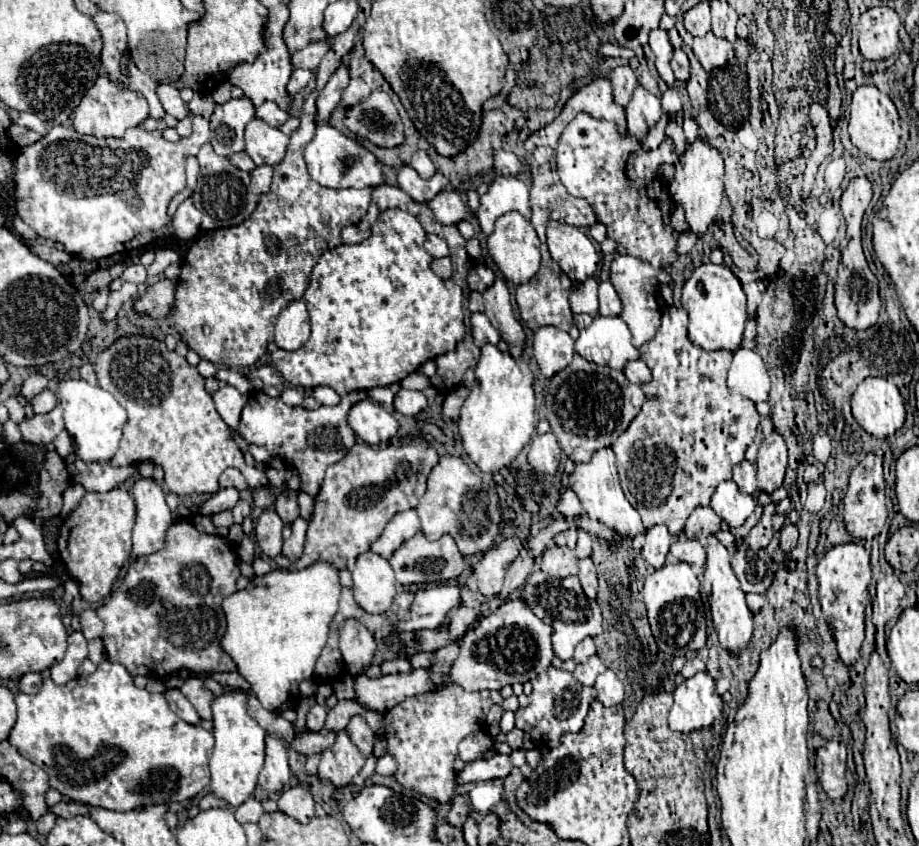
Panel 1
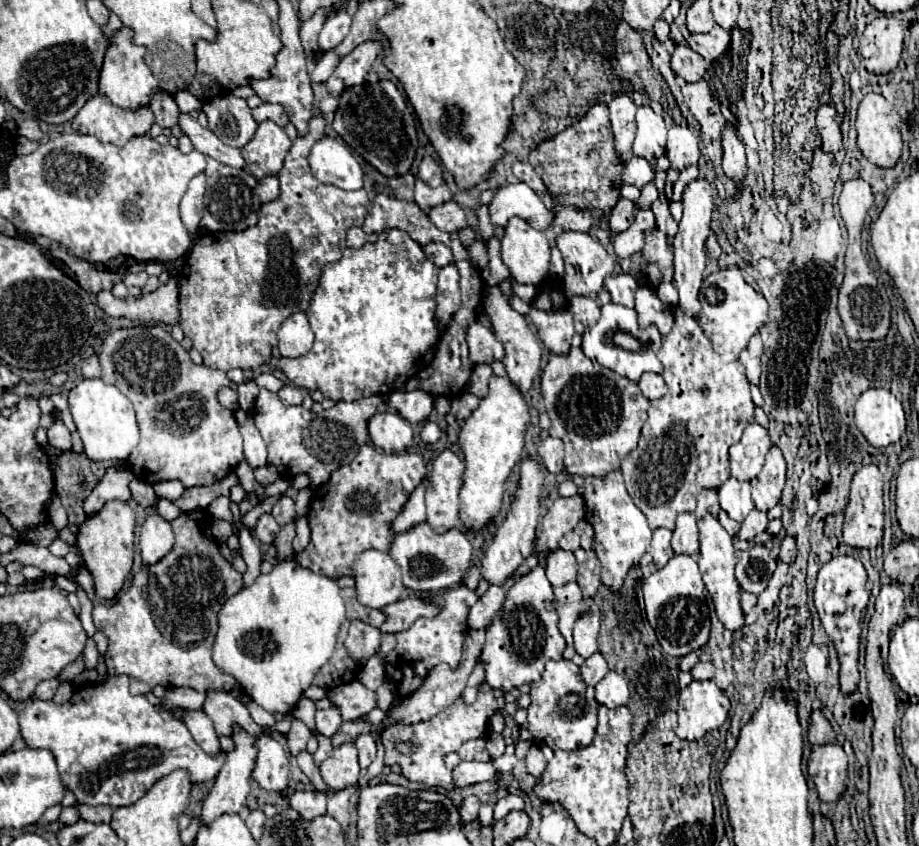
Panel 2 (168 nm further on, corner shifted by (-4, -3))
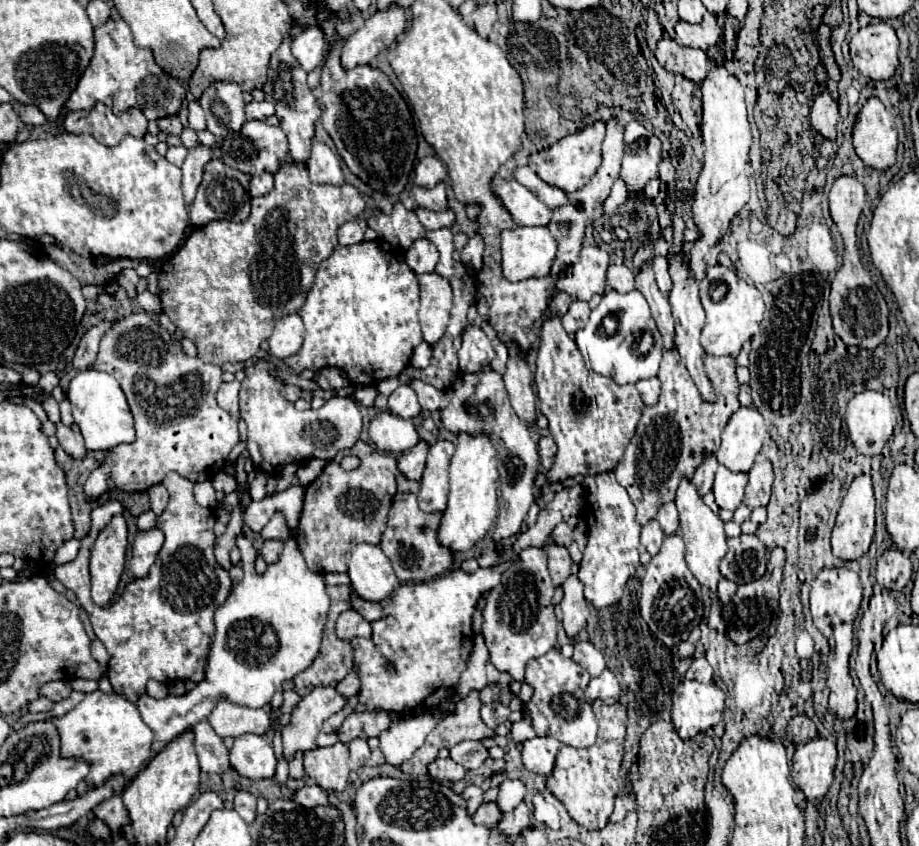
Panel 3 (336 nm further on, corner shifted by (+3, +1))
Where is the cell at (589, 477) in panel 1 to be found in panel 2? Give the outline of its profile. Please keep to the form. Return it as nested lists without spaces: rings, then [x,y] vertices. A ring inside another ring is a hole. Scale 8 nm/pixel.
[[[610,472],[604,478],[594,478],[588,476],[586,480],[586,488],[584,488],[584,500],[586,500],[586,508],[588,508],[588,522],[592,524],[596,536],[594,536],[594,552],[602,564],[602,584],[610,590],[610,592],[618,592],[624,584],[624,578],[628,574],[628,570],[638,564],[638,560],[642,558],[644,552],[650,550],[650,540],[652,540],[652,530],[648,528],[646,516],[642,514],[642,510],[632,502],[630,494],[626,492],[624,480],[622,480],[622,472]]]

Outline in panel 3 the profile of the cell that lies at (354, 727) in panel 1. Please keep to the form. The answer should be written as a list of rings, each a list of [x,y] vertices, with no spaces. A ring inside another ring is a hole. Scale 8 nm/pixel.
[[[357,738],[349,744],[349,750],[351,750],[351,770],[359,770],[365,766],[365,762],[369,760],[369,746],[367,746],[367,740],[363,738]]]

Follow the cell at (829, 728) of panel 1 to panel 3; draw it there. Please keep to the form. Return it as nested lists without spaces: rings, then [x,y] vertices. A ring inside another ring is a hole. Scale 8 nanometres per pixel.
[[[799,714],[793,720],[789,720],[787,734],[789,734],[791,742],[803,744],[803,742],[809,742],[809,740],[817,738],[817,726],[807,714]]]

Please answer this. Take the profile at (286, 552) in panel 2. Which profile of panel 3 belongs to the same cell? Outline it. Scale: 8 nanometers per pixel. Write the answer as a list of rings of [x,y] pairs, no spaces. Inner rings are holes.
[[[265,540],[263,548],[261,548],[261,556],[265,558],[267,564],[277,562],[277,558],[279,558],[279,554],[283,550],[283,544],[285,544],[283,540]]]

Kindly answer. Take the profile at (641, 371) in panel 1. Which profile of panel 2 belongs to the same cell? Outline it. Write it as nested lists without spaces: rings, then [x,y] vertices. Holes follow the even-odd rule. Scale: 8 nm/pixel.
[[[644,374],[642,380],[638,382],[638,386],[648,400],[658,400],[660,396],[666,394],[666,384],[660,374]]]

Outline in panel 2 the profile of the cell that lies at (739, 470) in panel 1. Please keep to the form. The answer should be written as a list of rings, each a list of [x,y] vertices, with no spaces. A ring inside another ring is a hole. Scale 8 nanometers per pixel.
[[[758,422],[748,424],[740,442],[732,444],[730,448],[730,468],[732,476],[740,482],[752,480],[758,476],[760,468],[764,466],[764,456],[770,450],[772,442],[768,430],[762,428]]]

